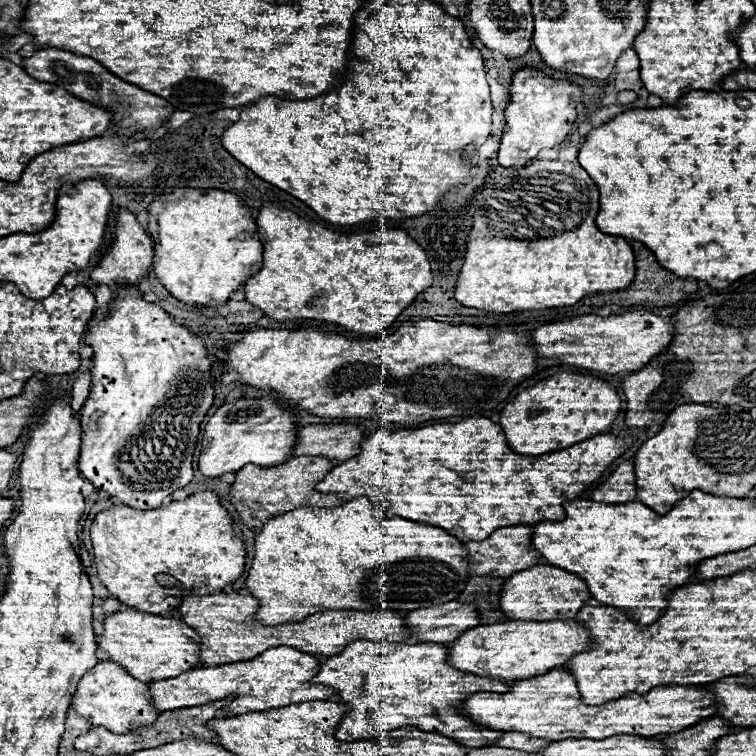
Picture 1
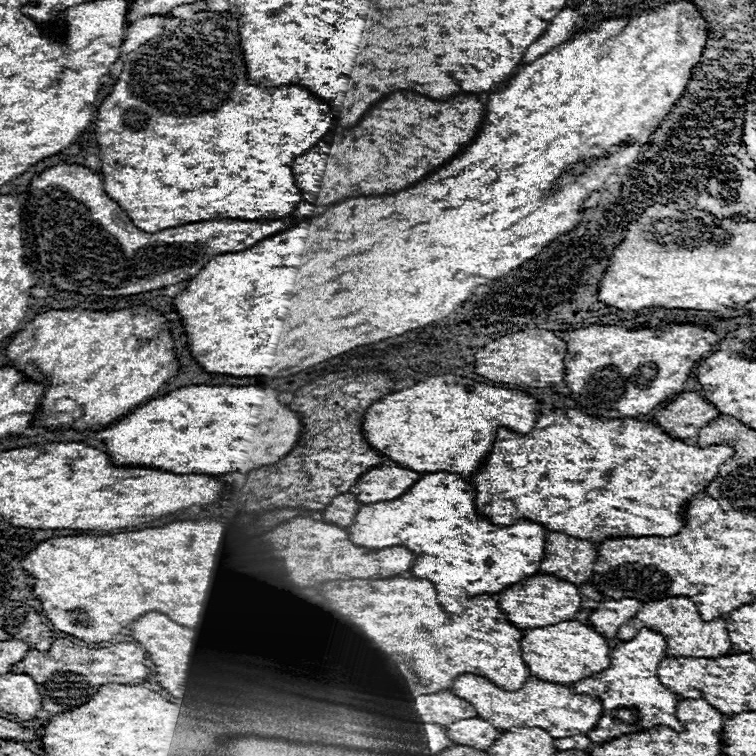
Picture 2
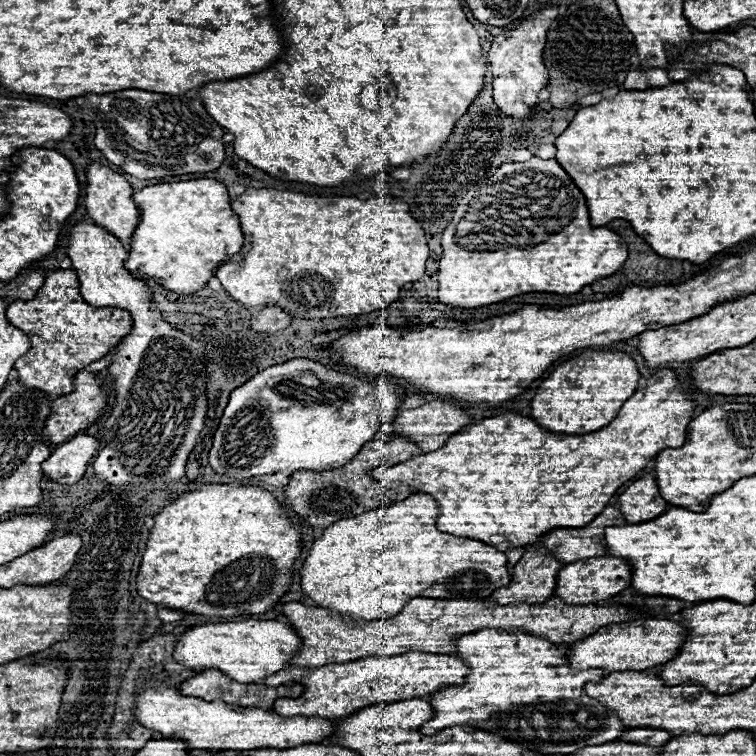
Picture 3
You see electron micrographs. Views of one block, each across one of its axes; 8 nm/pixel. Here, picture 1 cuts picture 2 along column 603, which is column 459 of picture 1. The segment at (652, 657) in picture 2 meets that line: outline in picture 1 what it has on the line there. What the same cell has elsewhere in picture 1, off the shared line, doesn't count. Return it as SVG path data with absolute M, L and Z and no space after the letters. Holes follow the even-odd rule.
M356 640L356 644L348 644L340 654L322 660L320 672L312 680L336 690L340 702L348 706L348 712L340 720L334 734L340 742L368 740L388 730L412 725L412 718L436 716L438 720L440 712L446 712L444 734L470 748L490 746L502 736L502 732L476 728L468 718L460 716L458 706L462 704L464 696L470 696L474 692L506 692L506 688L510 688L510 684L502 680L490 680L454 670L448 664L448 648L444 644L406 644L388 640ZM466 728L474 728L472 734L476 738L470 738L470 734L466 738Z

